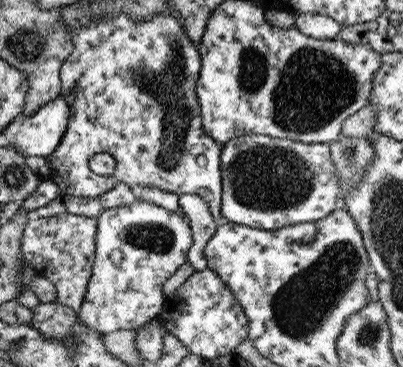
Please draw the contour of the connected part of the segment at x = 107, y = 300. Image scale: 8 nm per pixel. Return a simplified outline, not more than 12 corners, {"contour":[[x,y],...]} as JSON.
{"contour":[[142,197],[96,218],[77,317],[104,335],[160,314],[188,222]]}

